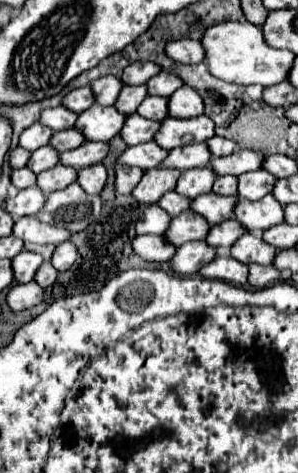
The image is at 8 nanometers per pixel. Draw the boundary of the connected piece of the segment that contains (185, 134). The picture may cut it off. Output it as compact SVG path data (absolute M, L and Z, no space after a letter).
M199 115L199 119L173 119L167 117L161 121L159 131L155 133L155 143L171 151L179 145L189 145L189 143L203 143L211 135L215 135L215 123L207 119L207 115Z

